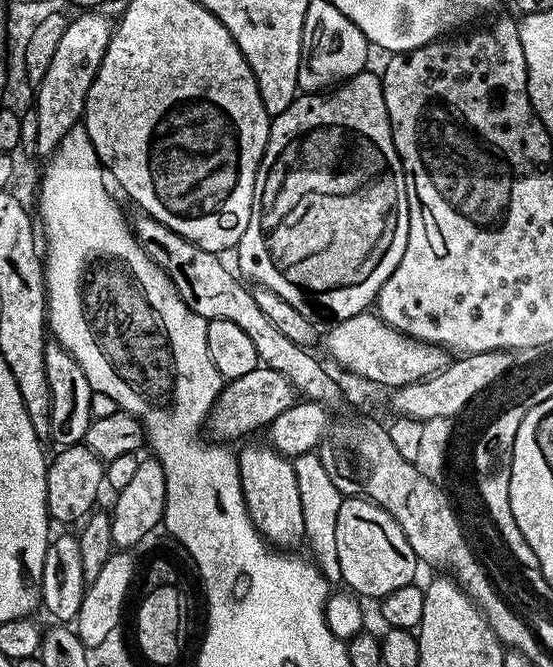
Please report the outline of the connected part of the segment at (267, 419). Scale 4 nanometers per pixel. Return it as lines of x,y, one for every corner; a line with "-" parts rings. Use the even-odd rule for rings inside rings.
263,366
250,370
250,374
242,374
242,378
227,381
221,387
218,398
214,402
206,421
207,431
212,431
217,441
232,442
239,436
248,436
251,432
267,429
282,410
290,410
292,404
297,403
296,387
278,370
270,370

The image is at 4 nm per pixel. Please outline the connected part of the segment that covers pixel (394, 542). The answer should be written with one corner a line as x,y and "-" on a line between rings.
363,498
341,499
338,510
338,566
340,567
340,580
348,583
357,597
376,596
383,598
389,596
398,586
406,586
417,579
416,568
418,561
406,534
402,534
402,526
394,522
394,518
386,510
382,510
373,500

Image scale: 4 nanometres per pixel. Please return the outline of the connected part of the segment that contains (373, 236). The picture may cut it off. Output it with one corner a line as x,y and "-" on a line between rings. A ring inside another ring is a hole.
359,72
327,94
297,95
282,114
271,117
266,150
254,178
250,222
234,249
241,277
268,287
313,321
345,320
375,305
386,278
402,262
407,241
404,171
392,141
384,86
377,73

